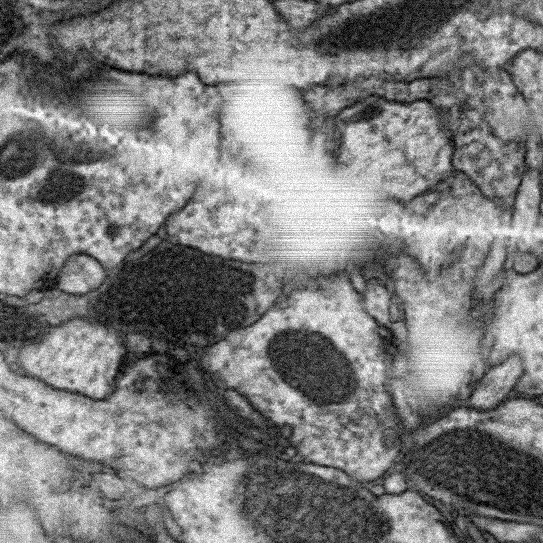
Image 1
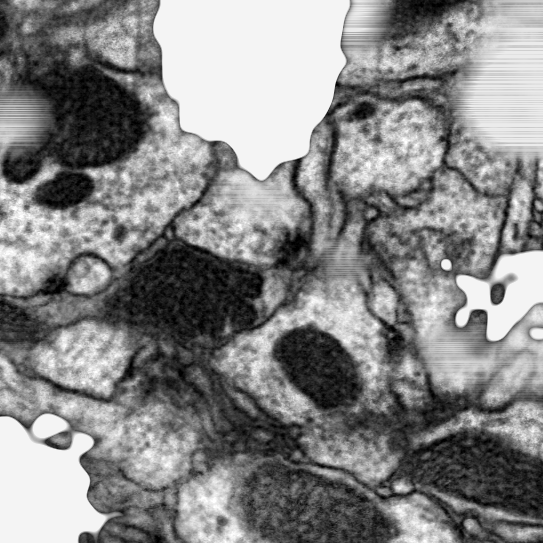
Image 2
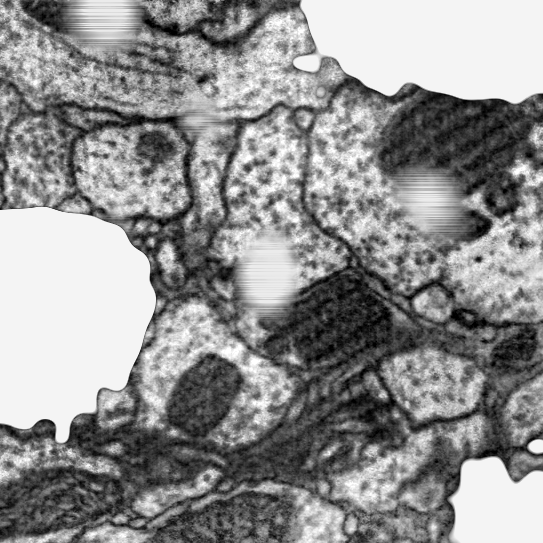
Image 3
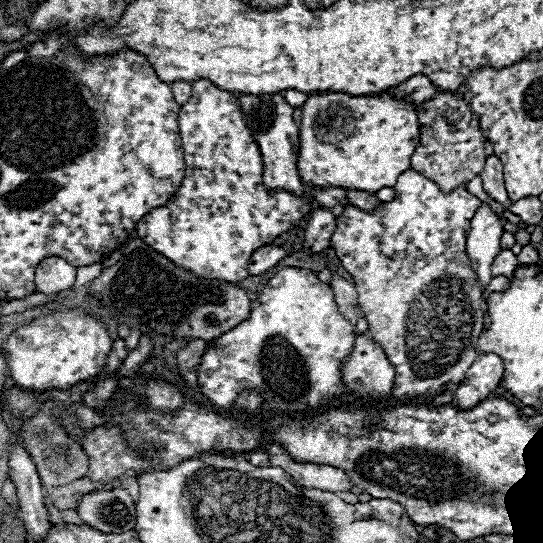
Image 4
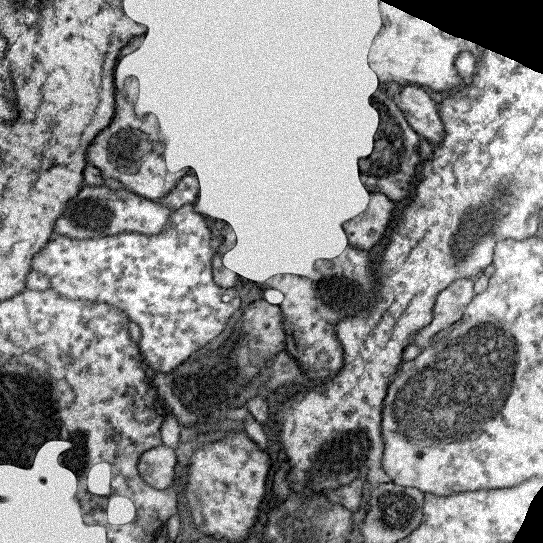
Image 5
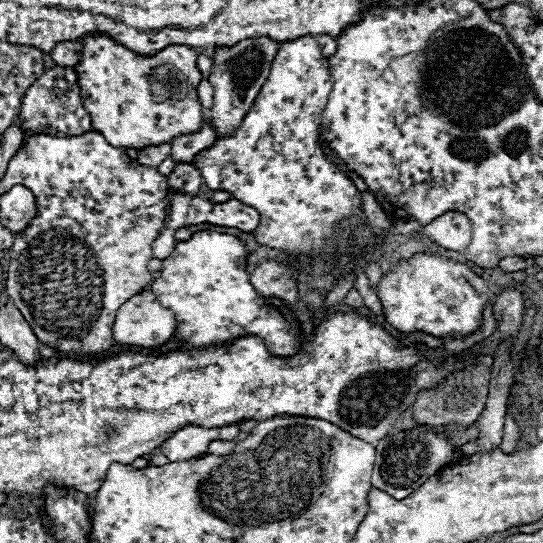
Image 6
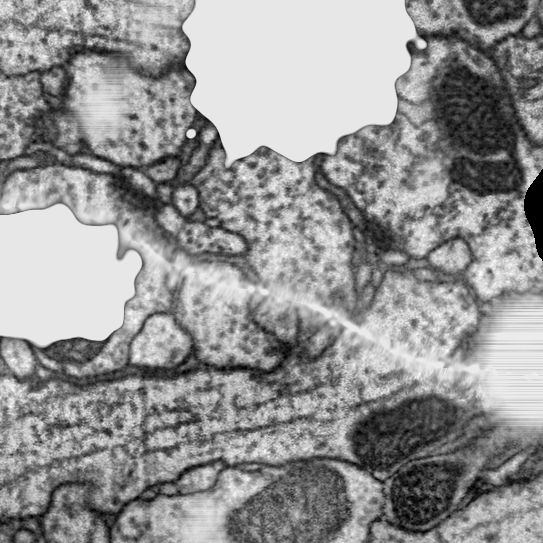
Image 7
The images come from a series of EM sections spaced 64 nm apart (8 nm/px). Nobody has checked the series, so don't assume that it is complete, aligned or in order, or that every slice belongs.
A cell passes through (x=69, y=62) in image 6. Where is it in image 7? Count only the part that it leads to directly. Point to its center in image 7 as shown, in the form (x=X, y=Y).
(x=54, y=81)

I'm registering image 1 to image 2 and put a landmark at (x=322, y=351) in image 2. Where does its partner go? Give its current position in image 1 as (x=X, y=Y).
(x=315, y=349)

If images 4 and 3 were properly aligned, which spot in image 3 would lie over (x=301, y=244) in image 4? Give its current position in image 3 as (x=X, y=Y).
(x=185, y=269)

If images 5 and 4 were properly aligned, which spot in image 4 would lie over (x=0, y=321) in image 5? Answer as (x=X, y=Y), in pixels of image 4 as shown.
(x=126, y=70)

